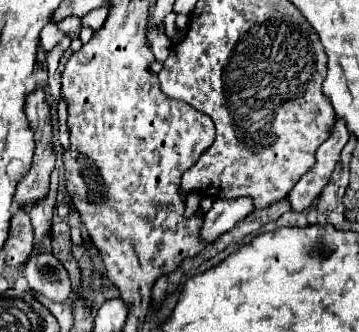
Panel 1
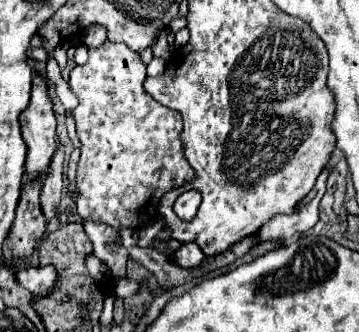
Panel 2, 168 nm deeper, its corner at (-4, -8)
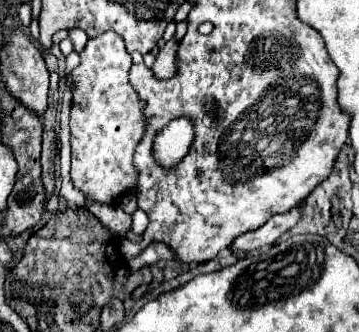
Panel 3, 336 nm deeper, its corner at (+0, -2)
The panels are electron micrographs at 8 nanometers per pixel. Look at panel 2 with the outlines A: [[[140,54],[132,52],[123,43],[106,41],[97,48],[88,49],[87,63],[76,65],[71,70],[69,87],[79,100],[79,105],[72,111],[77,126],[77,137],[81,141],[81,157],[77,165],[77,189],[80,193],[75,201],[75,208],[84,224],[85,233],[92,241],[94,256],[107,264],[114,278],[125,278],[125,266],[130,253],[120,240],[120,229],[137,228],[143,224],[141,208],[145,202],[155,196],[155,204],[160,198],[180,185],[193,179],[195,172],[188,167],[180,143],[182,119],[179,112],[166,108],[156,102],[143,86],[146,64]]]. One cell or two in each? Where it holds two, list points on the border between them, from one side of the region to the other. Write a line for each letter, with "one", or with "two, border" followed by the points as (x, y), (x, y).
A: two, border (84, 221), (91, 219), (104, 222), (118, 231)

